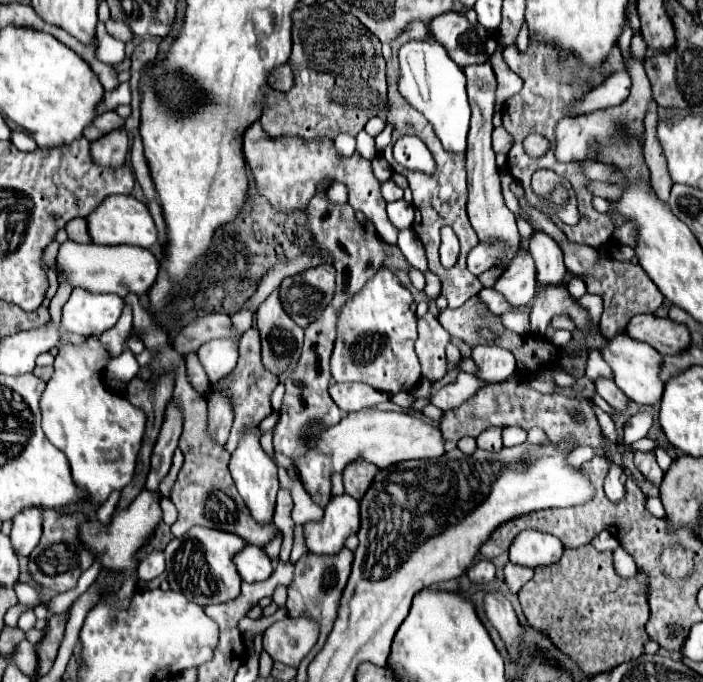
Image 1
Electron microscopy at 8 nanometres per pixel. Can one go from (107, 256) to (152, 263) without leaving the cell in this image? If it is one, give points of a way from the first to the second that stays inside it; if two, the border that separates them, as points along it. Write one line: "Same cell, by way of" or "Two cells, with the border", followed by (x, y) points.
Same cell, by way of (131, 268)

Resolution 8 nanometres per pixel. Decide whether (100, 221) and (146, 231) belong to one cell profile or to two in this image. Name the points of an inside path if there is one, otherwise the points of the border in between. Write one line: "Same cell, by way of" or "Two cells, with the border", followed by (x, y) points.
Same cell, by way of (138, 222)

